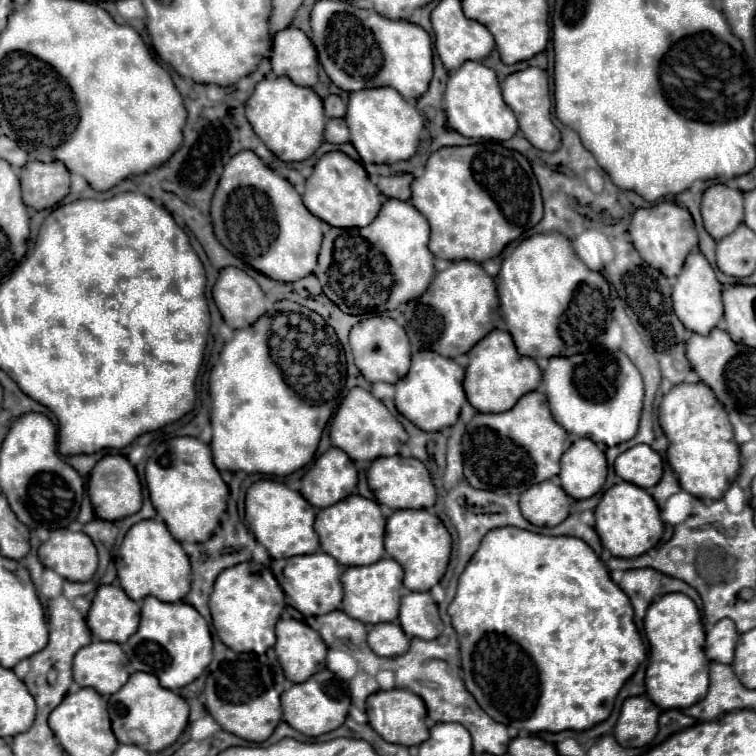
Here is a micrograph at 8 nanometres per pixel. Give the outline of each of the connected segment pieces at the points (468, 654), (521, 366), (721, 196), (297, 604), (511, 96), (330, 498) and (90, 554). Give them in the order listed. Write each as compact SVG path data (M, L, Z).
M500 527L500 529L488 531L488 535L484 535L478 551L472 555L464 573L458 579L458 591L456 591L454 601L448 607L448 613L452 617L452 625L458 633L466 689L474 695L476 703L494 721L512 725L516 729L524 729L528 733L540 733L540 731L558 733L558 731L566 731L566 729L586 731L586 729L602 723L604 719L608 719L608 715L614 707L614 699L616 699L618 691L622 689L622 685L634 675L638 665L646 659L646 647L634 625L634 611L632 611L630 601L626 605L624 591L610 579L610 573L606 571L604 563L582 539L576 539L576 537L548 537L548 535L538 535L538 533L516 529L516 527Z
M490 331L484 339L480 339L470 351L468 351L470 363L466 367L464 377L464 391L468 395L470 405L476 411L508 411L514 407L516 399L526 395L528 391L534 391L540 383L542 371L538 369L536 361L532 357L518 355L516 345L508 331Z
M712 185L702 195L703 224L718 241L724 235L730 235L744 219L744 207L742 207L744 195L738 189L730 189L726 185Z
M318 551L312 555L300 555L286 559L284 567L284 593L290 597L292 607L298 609L304 617L326 615L336 611L342 603L342 583L340 583L340 565L328 553Z
M528 67L524 71L516 71L502 81L502 95L504 95L504 101L508 103L508 107L518 117L520 131L524 133L524 137L540 151L556 151L556 147L560 143L560 131L552 123L552 115L550 115L552 103L550 103L550 89L548 89L546 73L538 67Z
M338 447L320 455L302 477L300 493L314 507L330 507L356 491L358 471L350 457Z
M70 529L52 531L50 539L40 545L38 557L44 567L54 569L56 573L60 573L68 581L90 581L98 569L96 547L94 547L92 539L88 539L88 535L84 535L82 531L70 531Z

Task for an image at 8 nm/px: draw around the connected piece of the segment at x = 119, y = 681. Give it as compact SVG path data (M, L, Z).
M92 641L74 655L74 681L80 687L92 687L100 695L116 693L128 681L130 673L132 665L128 663L128 657L124 655L122 647L112 641Z

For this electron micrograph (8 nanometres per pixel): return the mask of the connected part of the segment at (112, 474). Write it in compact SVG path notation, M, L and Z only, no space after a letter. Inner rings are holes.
M104 455L94 465L88 479L88 493L90 493L90 501L92 501L96 517L106 519L106 521L118 521L142 509L140 479L138 479L136 469L130 465L130 461L124 455Z

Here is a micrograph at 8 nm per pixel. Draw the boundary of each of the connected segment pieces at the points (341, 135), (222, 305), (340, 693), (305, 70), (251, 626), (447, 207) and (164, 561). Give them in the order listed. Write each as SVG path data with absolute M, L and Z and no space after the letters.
M328 119L324 139L328 143L348 143L350 133L348 133L348 125L344 123L344 119Z
M224 267L212 289L214 301L232 329L244 329L266 313L266 299L260 285L238 267Z
M328 669L318 671L312 679L292 685L288 691L282 693L284 721L308 737L316 737L338 729L348 717L348 707L350 707L348 685Z
M290 25L274 35L272 47L272 71L274 75L290 77L296 85L314 87L318 83L318 53L310 37Z
M246 561L238 563L236 567L230 567L228 571L222 571L214 583L214 591L210 595L210 613L212 613L212 625L220 637L220 641L234 649L244 653L264 653L268 647L274 647L276 635L274 627L280 619L282 609L286 607L286 597L274 579L272 571L260 563Z
M484 141L484 143L476 143L476 145L466 145L466 147L442 147L438 151L434 151L426 163L426 173L418 179L412 181L410 185L412 189L412 205L428 219L430 227L432 227L432 233L430 233L430 251L440 257L440 259L448 259L448 261L460 261L460 259L470 259L470 261L476 261L476 263L482 263L486 259L492 259L492 257L498 257L502 253L502 249L516 241L524 231L532 229L540 219L542 219L542 197L540 197L540 187L536 183L536 177L532 173L532 167L530 163L526 161L524 155L520 155L518 151L510 151L506 149L504 145L496 143L496 141Z
M146 519L130 527L120 549L118 549L118 581L124 587L126 595L134 601L140 601L148 595L154 595L160 601L174 603L186 597L190 591L190 561L182 545L170 535L162 519Z

